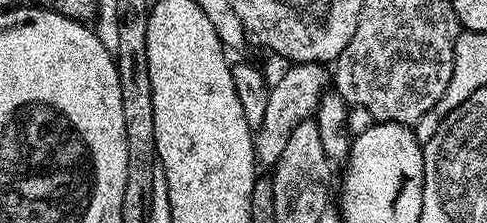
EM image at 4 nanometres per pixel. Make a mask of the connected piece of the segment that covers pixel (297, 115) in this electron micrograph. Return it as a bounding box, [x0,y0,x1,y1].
[253,64,331,169]

